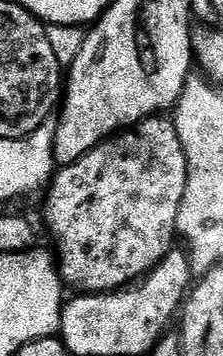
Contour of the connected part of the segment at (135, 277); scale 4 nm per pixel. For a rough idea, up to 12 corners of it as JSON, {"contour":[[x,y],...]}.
{"contour":[[147,117],[57,168],[44,221],[69,290],[174,247],[188,164]]}

